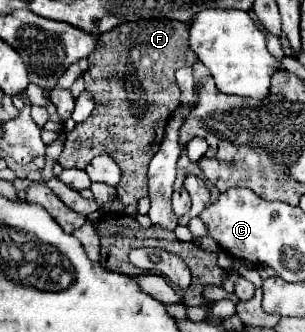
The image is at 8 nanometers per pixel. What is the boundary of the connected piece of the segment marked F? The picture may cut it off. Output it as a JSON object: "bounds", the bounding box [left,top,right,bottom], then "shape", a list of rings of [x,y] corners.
{"bounds":[58,17,198,205],"shape":[[[162,17],[122,23],[98,37],[98,49],[90,53],[90,67],[84,73],[86,91],[96,105],[92,115],[66,135],[64,153],[58,157],[62,169],[84,169],[96,155],[110,155],[122,169],[118,199],[132,205],[148,197],[146,169],[160,149],[172,111],[178,107],[180,89],[174,73],[198,61],[186,37],[186,23]]]}

